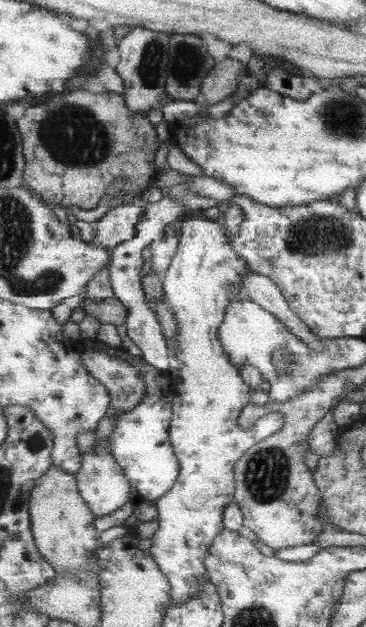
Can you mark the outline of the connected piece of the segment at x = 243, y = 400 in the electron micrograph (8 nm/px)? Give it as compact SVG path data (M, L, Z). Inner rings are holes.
M192 213L189 215L190 220L182 224L182 238L180 238L180 250L175 254L172 264L167 270L167 275L164 283L164 292L167 296L167 302L170 304L171 309L174 311L176 316L176 324L178 324L178 337L176 337L176 352L173 354L173 360L178 368L177 378L174 380L175 388L177 390L177 396L173 400L173 421L171 422L171 443L175 448L176 457L180 460L181 473L176 486L164 497L160 498L159 501L155 502L158 510L158 518L156 519L159 524L159 529L154 533L153 547L150 552L152 556L156 559L156 562L160 565L160 568L164 571L164 574L168 575L170 582L173 584L172 587L172 605L177 605L180 603L185 603L191 601L192 598L196 598L196 594L200 594L199 582L202 579L208 579L209 572L207 571L207 566L205 565L205 560L208 558L208 553L215 543L216 537L224 532L225 526L223 523L225 510L231 502L235 501L235 492L237 489L237 480L235 479L235 466L244 457L244 454L248 450L254 448L257 442L267 439L271 434L274 434L277 430L280 430L281 426L284 426L284 417L282 413L270 413L263 416L260 422L256 423L255 426L250 426L249 428L243 428L239 425L239 416L243 412L246 406L250 405L250 394L252 394L252 388L244 382L243 375L239 368L235 367L235 363L228 358L228 354L224 351L224 346L222 341L220 341L219 330L224 324L224 316L226 316L226 308L228 304L232 302L234 296L242 294L245 292L243 287L243 278L252 271L249 267L248 261L245 261L233 247L231 243L232 238L227 233L227 230L223 226L220 219L212 220L204 217L200 213Z

